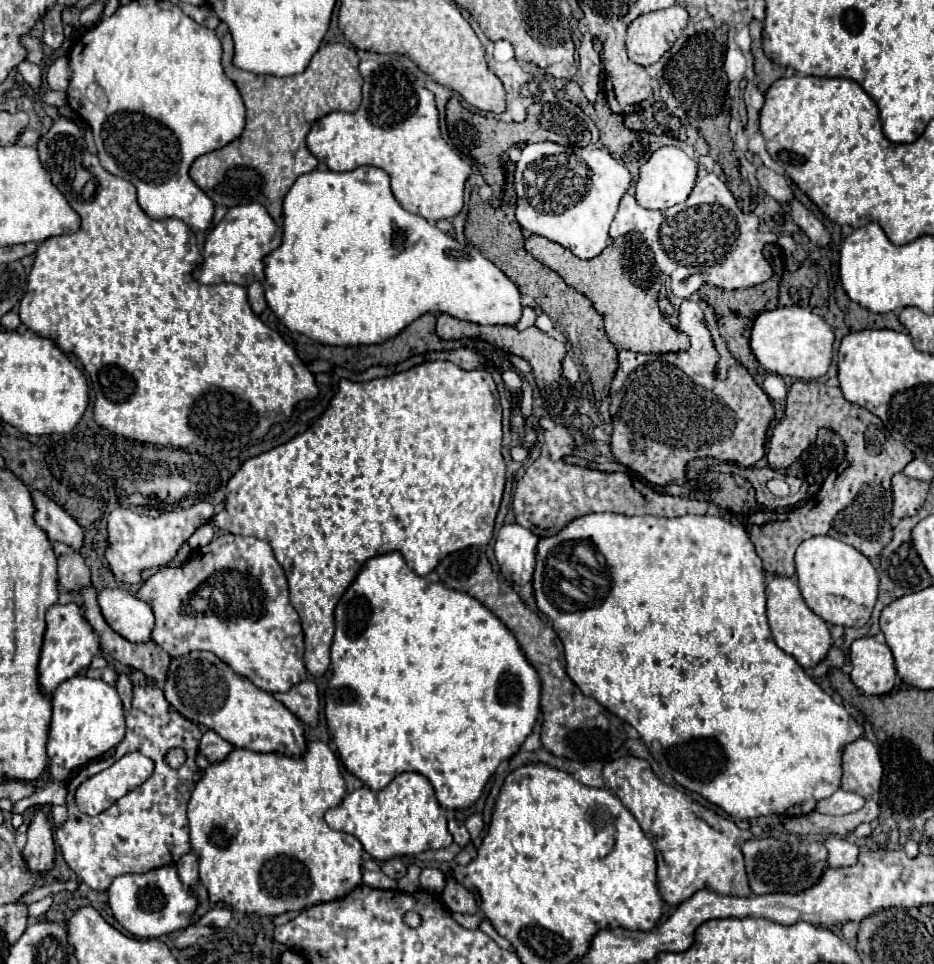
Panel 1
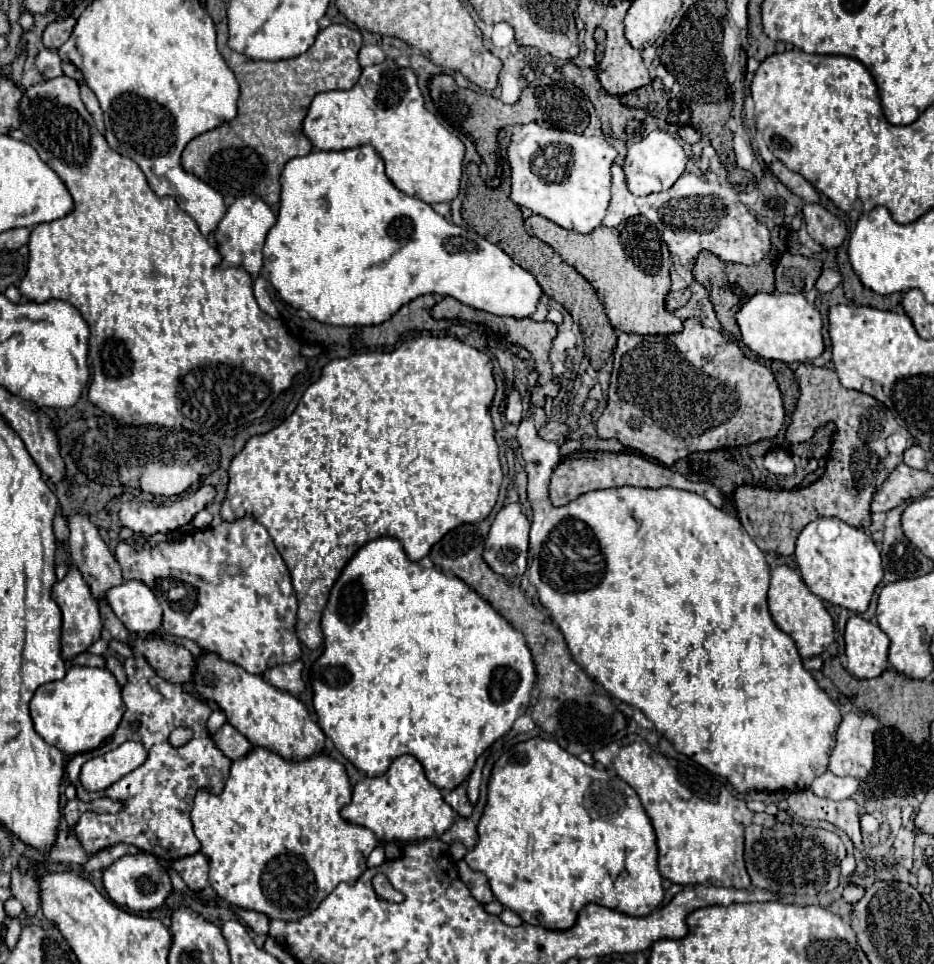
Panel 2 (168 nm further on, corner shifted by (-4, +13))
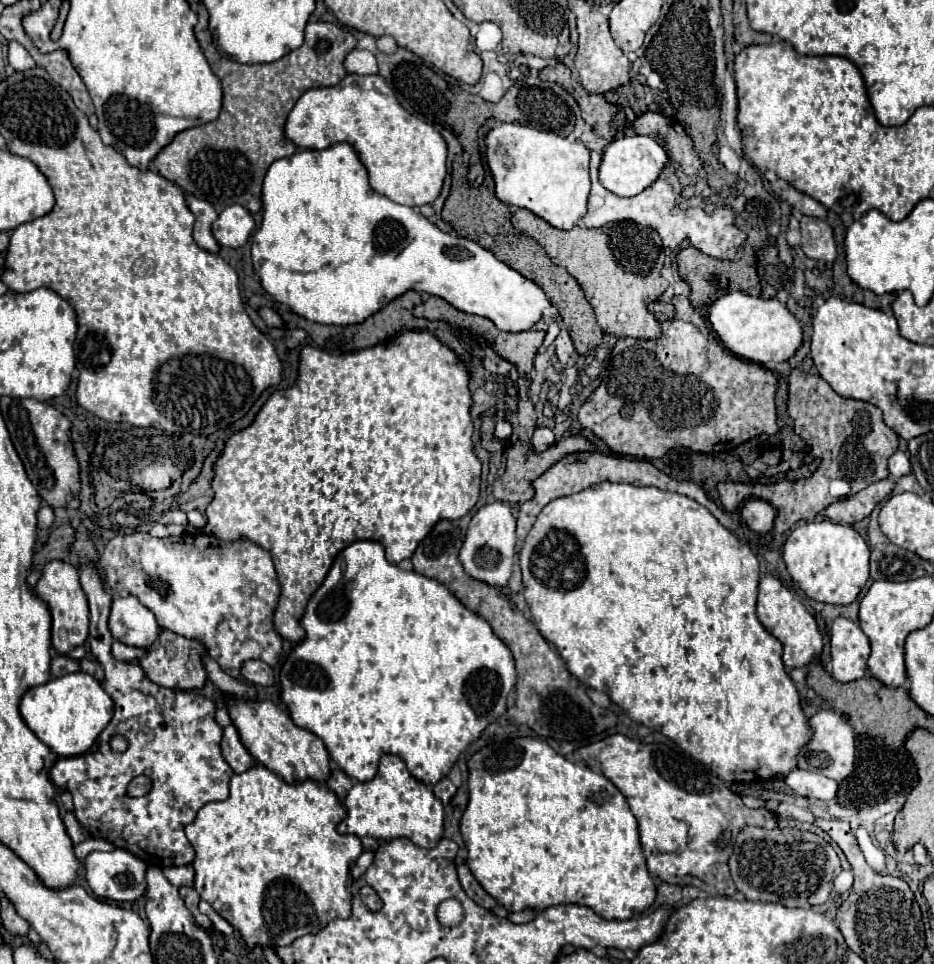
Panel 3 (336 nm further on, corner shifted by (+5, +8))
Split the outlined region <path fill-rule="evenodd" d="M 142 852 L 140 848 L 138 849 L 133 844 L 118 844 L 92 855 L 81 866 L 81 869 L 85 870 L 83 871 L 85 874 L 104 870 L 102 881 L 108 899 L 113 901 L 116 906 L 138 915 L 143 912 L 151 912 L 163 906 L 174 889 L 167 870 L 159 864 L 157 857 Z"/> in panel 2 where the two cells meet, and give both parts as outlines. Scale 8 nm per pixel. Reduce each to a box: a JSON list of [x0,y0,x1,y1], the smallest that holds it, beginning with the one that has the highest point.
[[81,844,143,874],[102,853,174,915]]

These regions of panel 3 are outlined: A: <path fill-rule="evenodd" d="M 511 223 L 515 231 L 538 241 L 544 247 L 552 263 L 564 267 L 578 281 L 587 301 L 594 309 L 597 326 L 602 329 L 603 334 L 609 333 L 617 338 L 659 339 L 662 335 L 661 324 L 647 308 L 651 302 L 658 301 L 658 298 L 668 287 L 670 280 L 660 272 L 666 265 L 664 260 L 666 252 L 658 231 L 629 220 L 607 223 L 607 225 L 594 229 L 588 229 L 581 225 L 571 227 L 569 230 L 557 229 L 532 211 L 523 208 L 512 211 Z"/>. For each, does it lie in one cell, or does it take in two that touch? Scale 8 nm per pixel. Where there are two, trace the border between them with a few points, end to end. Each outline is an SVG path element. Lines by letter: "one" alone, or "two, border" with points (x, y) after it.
A: one

